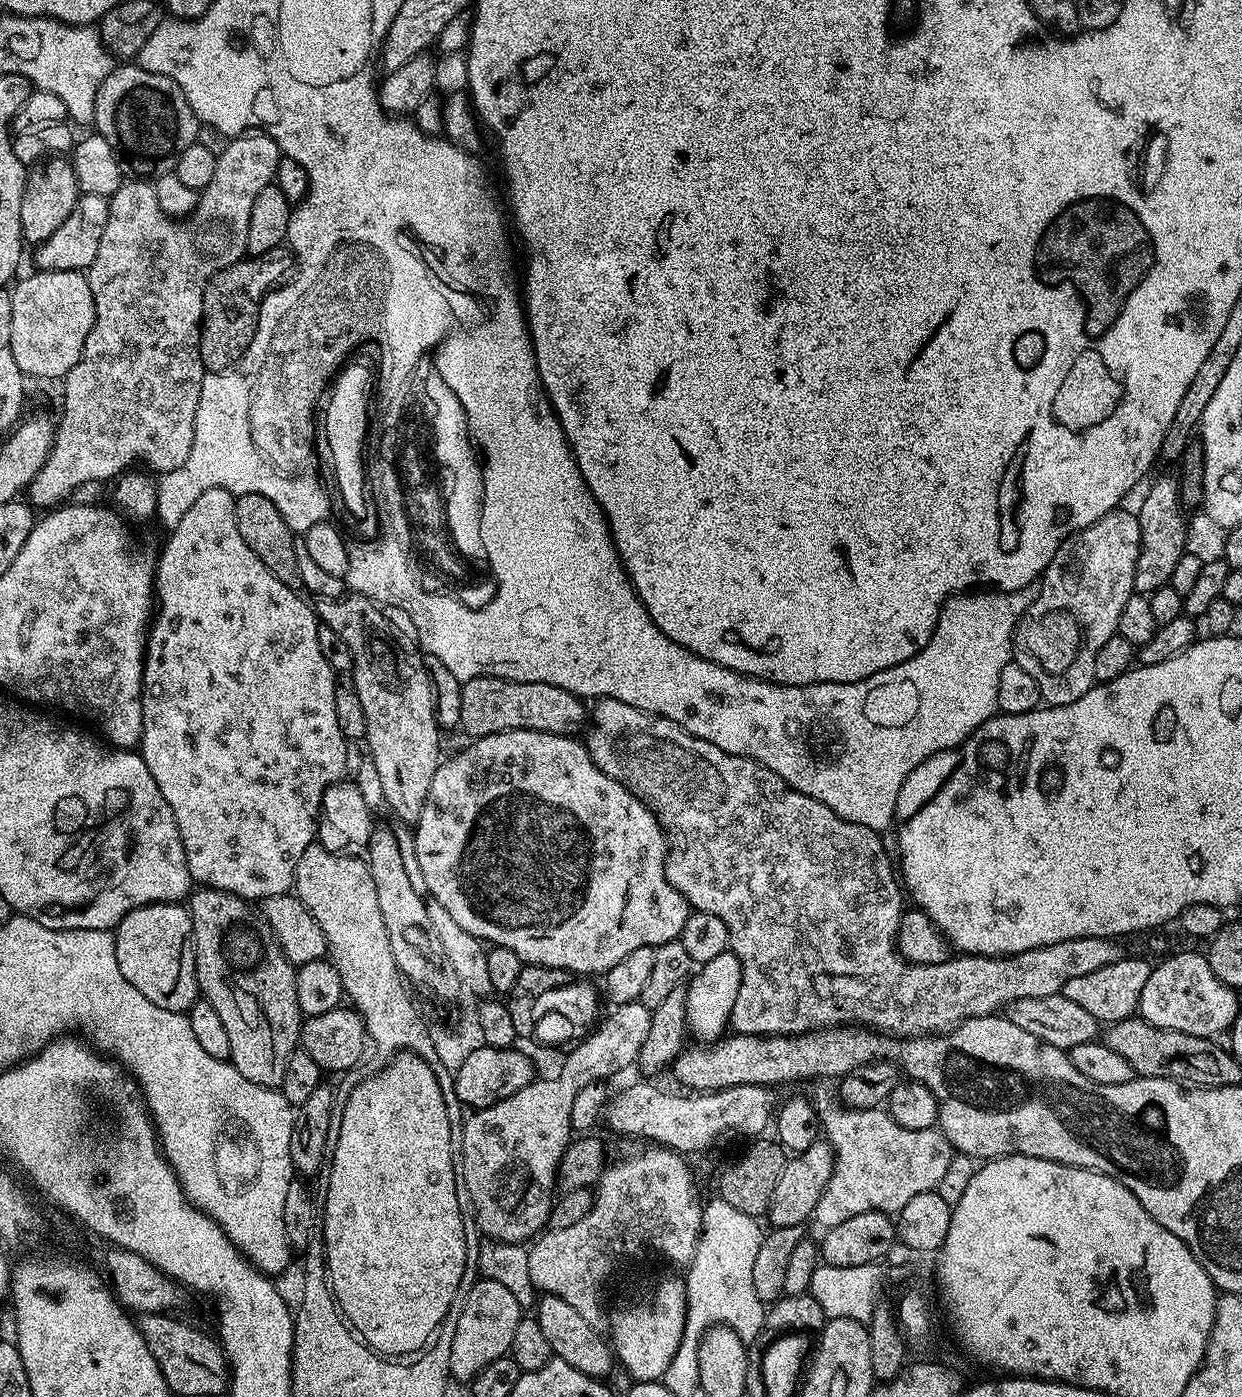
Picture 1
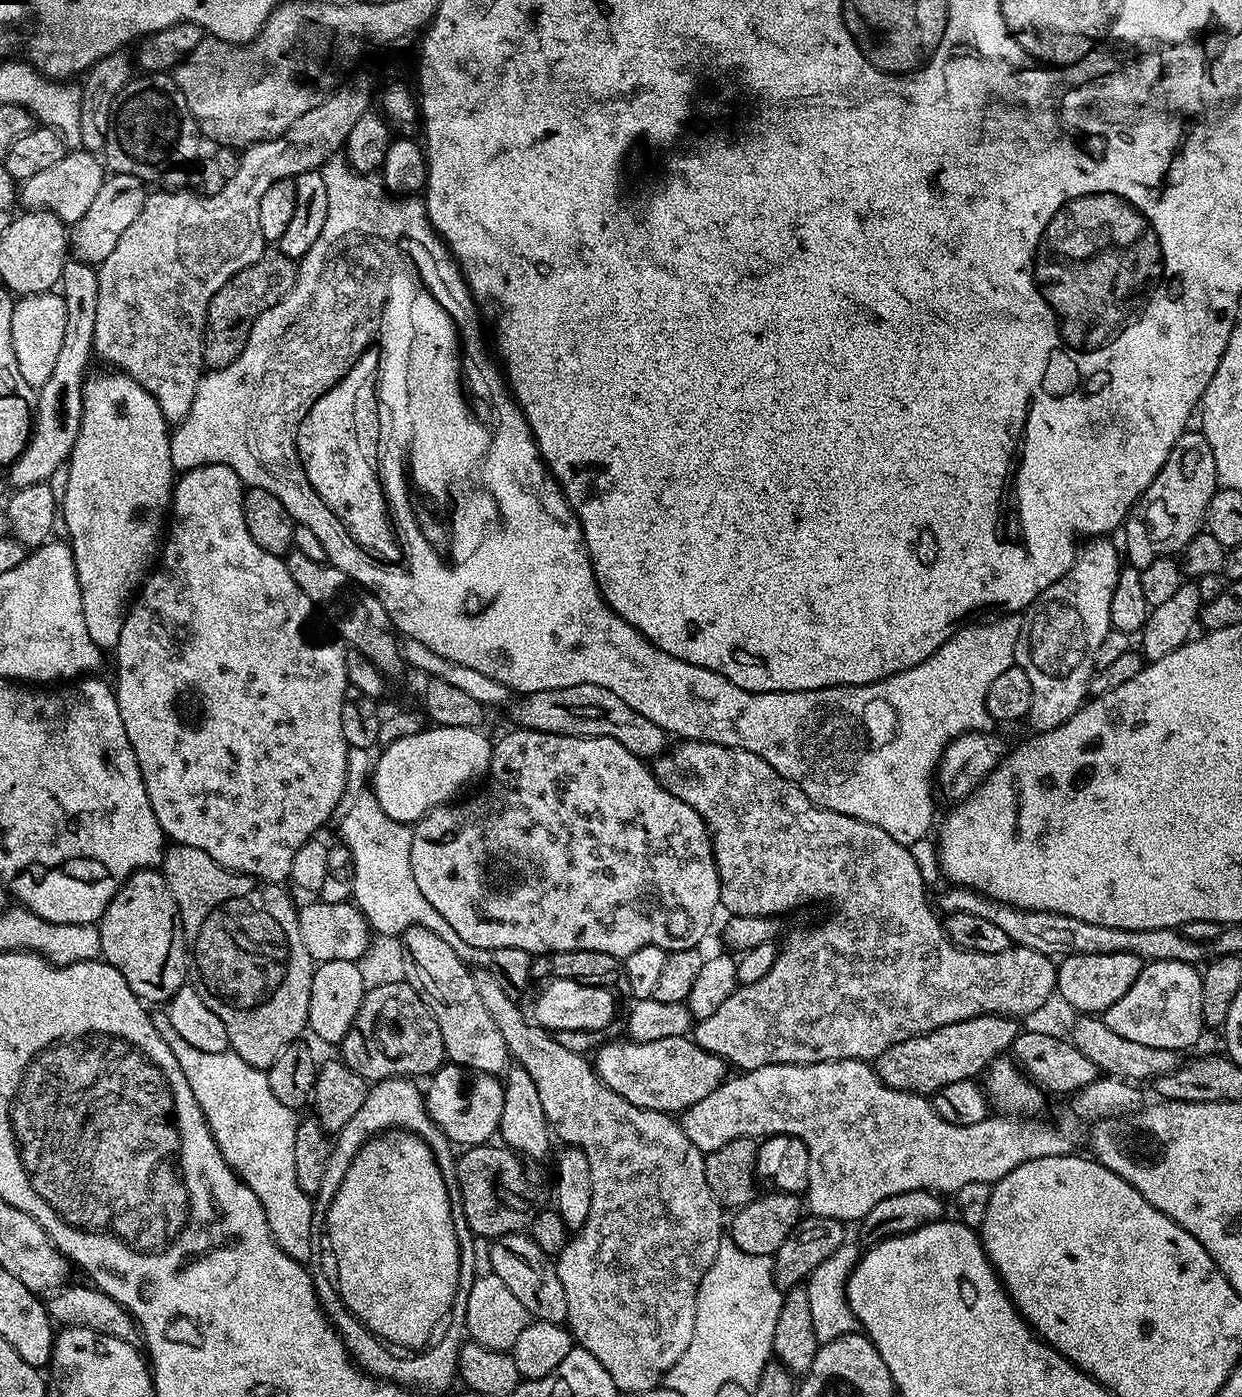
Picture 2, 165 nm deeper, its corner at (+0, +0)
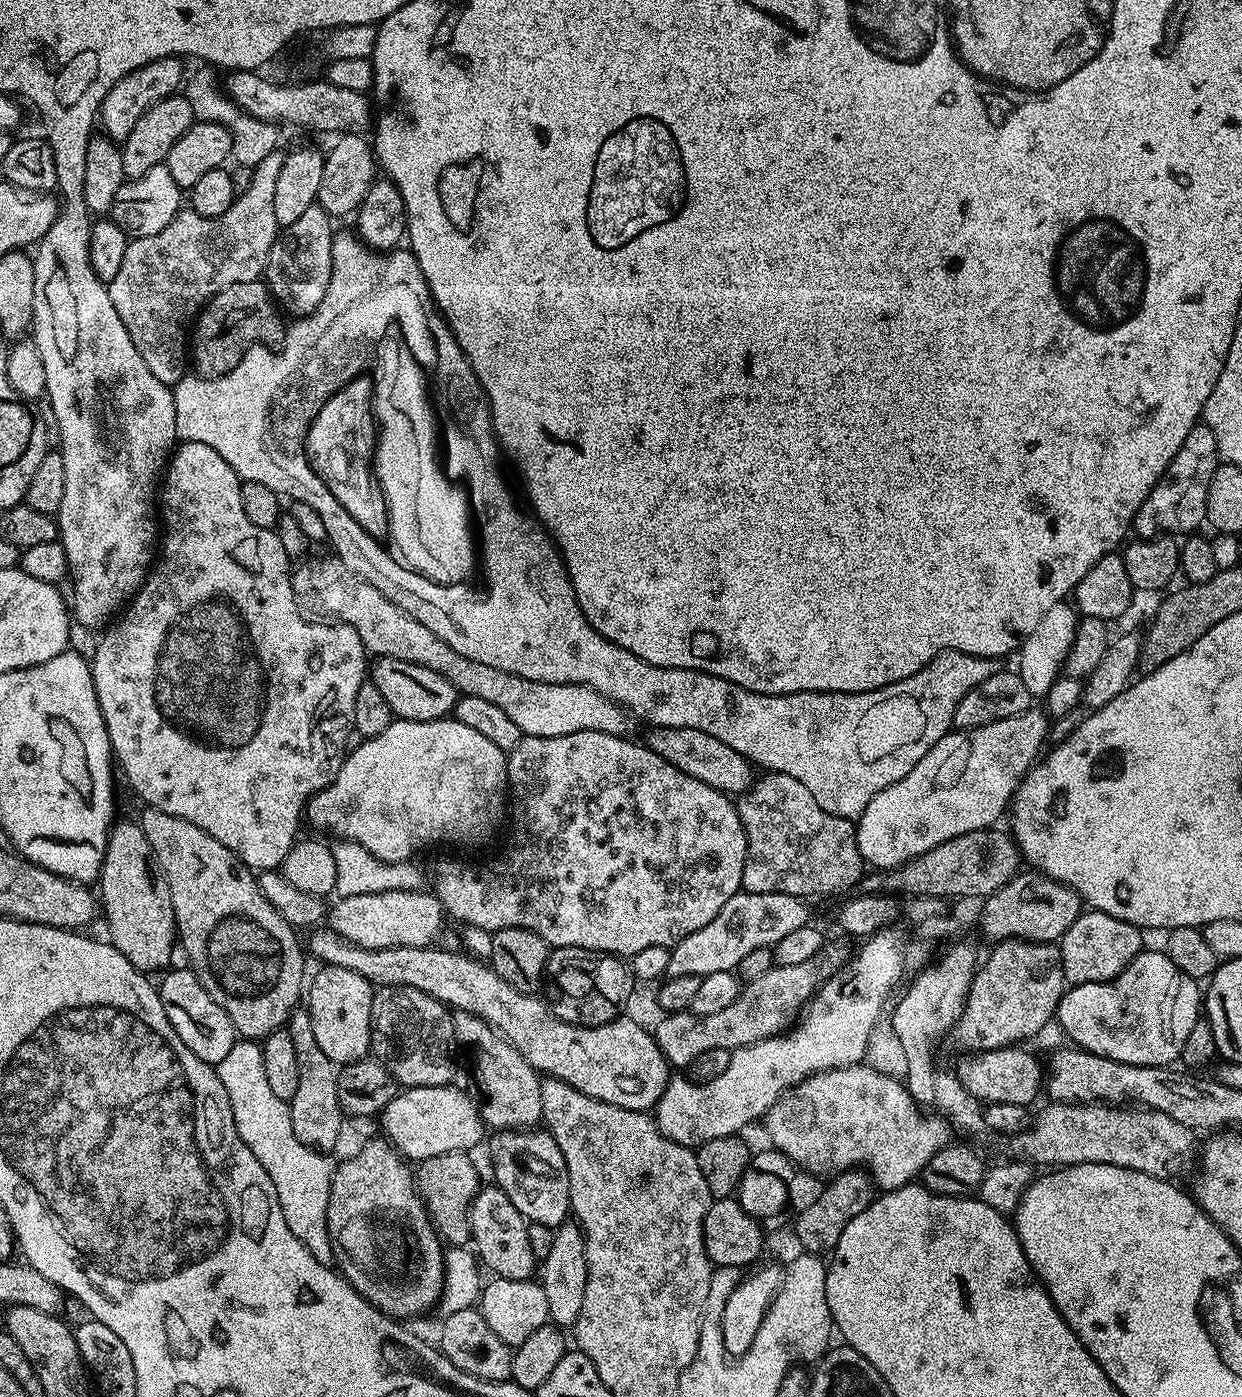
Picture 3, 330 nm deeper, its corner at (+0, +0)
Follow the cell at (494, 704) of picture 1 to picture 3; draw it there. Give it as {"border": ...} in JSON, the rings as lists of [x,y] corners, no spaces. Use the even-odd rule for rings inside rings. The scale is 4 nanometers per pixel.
{"border":[[[653,727],[652,733],[646,737],[646,743],[654,754],[666,758],[670,766],[682,770],[682,774],[690,774],[690,778],[698,778],[698,782],[706,782],[706,786],[714,786],[714,790],[725,794],[743,794],[752,786],[754,765],[738,750],[730,750],[726,742],[718,742],[706,730],[690,730],[689,728]]]}

